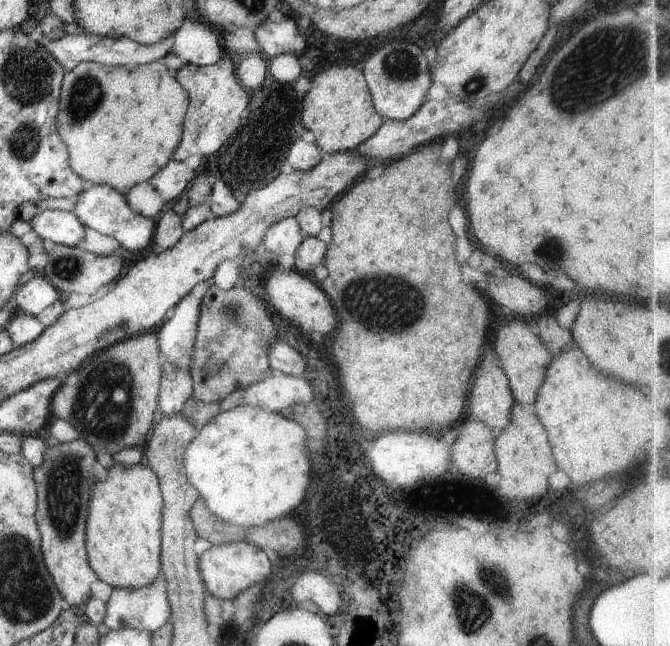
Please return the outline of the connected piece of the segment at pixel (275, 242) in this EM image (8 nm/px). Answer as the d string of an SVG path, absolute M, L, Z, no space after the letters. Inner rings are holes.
M290 217L268 228L262 247L268 253L274 254L275 262L281 268L292 270L295 265L295 252L304 239L298 221L295 217Z

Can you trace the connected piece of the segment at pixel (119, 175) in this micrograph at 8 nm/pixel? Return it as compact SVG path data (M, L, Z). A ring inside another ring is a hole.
M82 61L64 76L60 94L58 132L66 144L70 168L82 180L93 185L108 185L126 196L133 186L148 182L172 160L182 138L188 107L188 92L178 84L175 73L160 61L130 68Z

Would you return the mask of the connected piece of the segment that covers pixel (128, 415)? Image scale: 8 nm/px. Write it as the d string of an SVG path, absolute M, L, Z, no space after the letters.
M142 333L117 342L86 358L64 378L52 397L52 417L76 426L96 452L106 450L113 455L128 446L145 445L159 417L162 365L156 334Z

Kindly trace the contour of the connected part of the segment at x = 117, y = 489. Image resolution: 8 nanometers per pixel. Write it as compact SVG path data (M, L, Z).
M115 461L107 478L94 482L85 534L88 562L99 580L113 588L142 588L159 578L162 509L158 476L144 462L127 465Z

